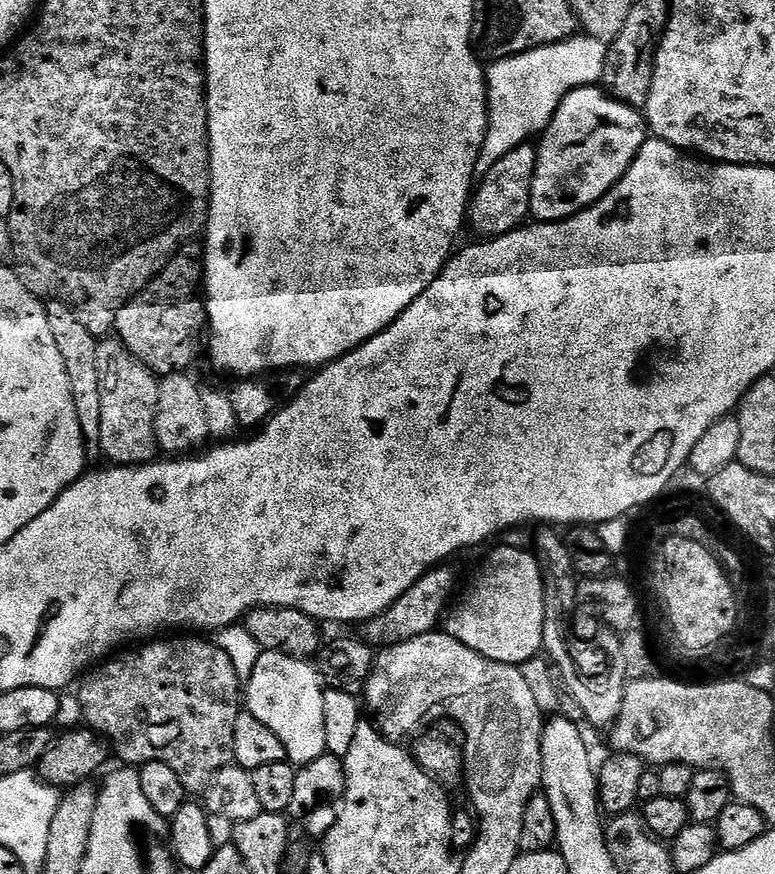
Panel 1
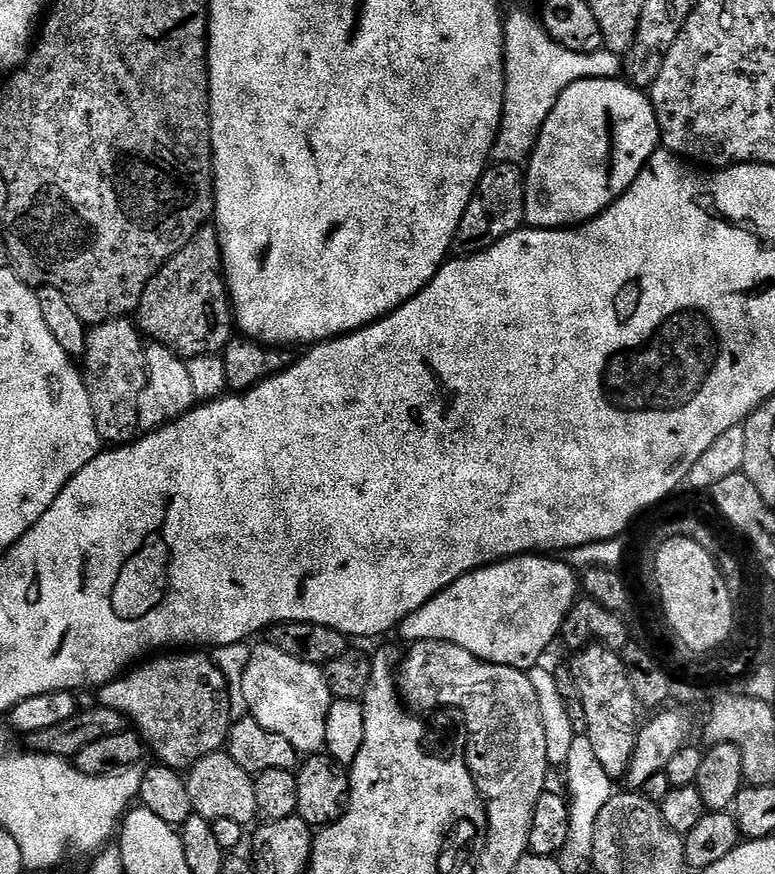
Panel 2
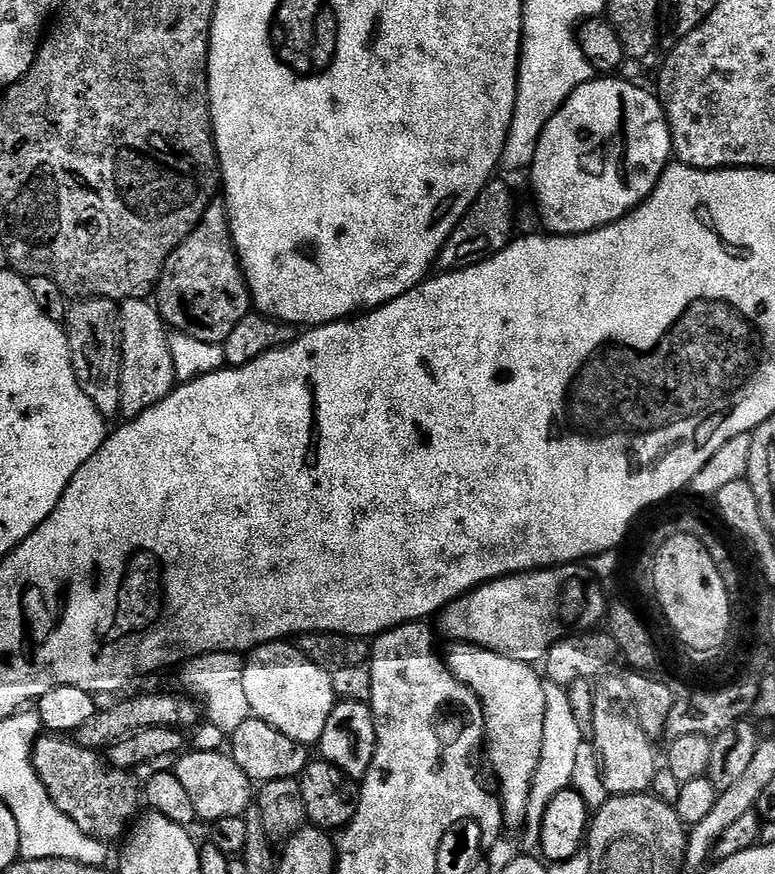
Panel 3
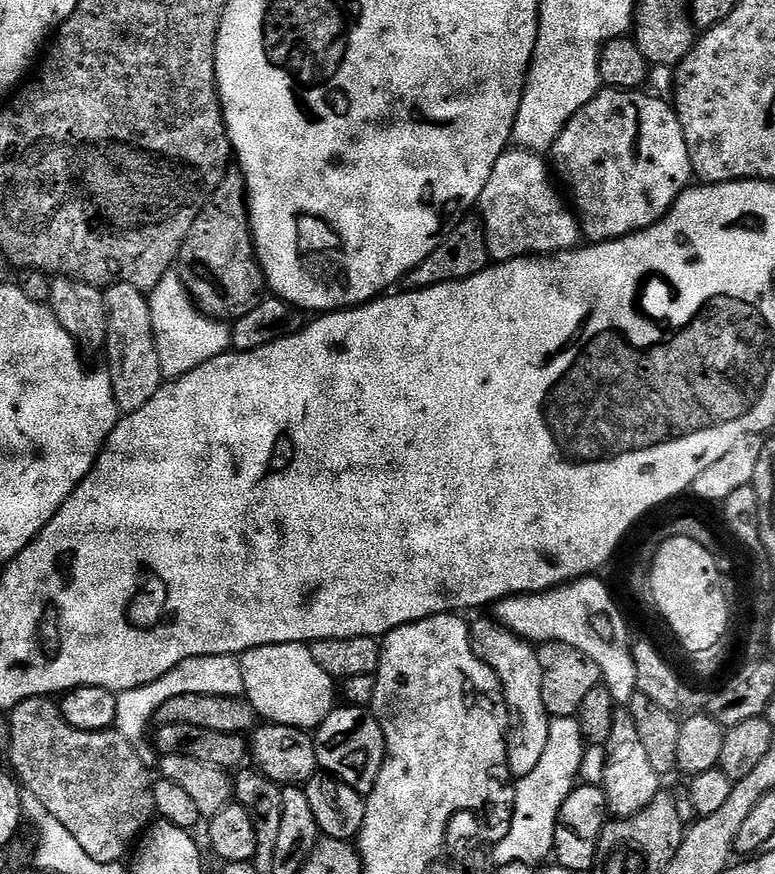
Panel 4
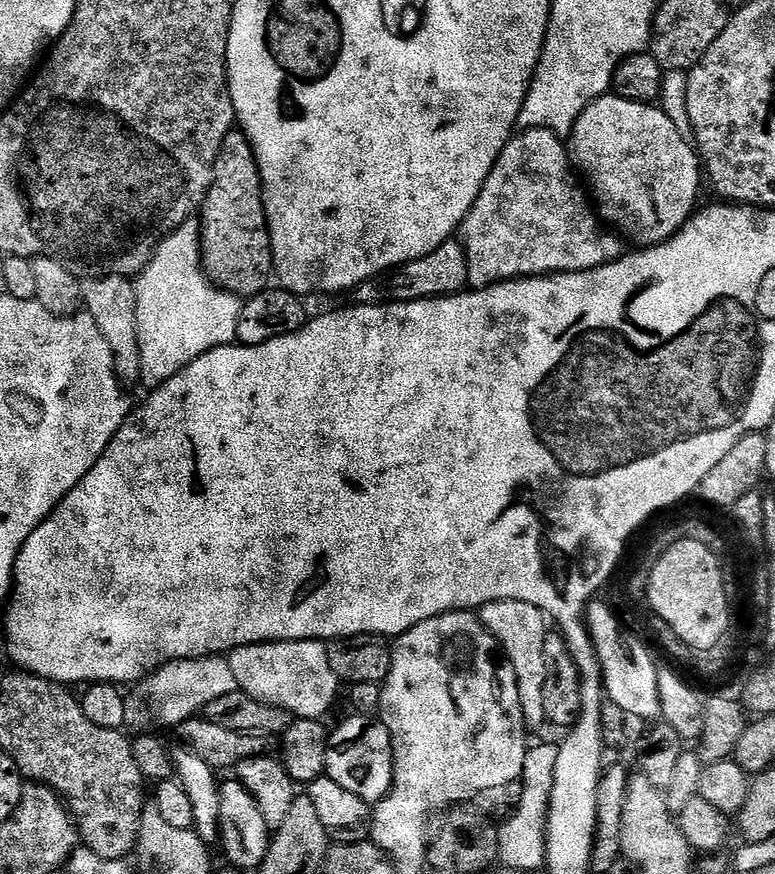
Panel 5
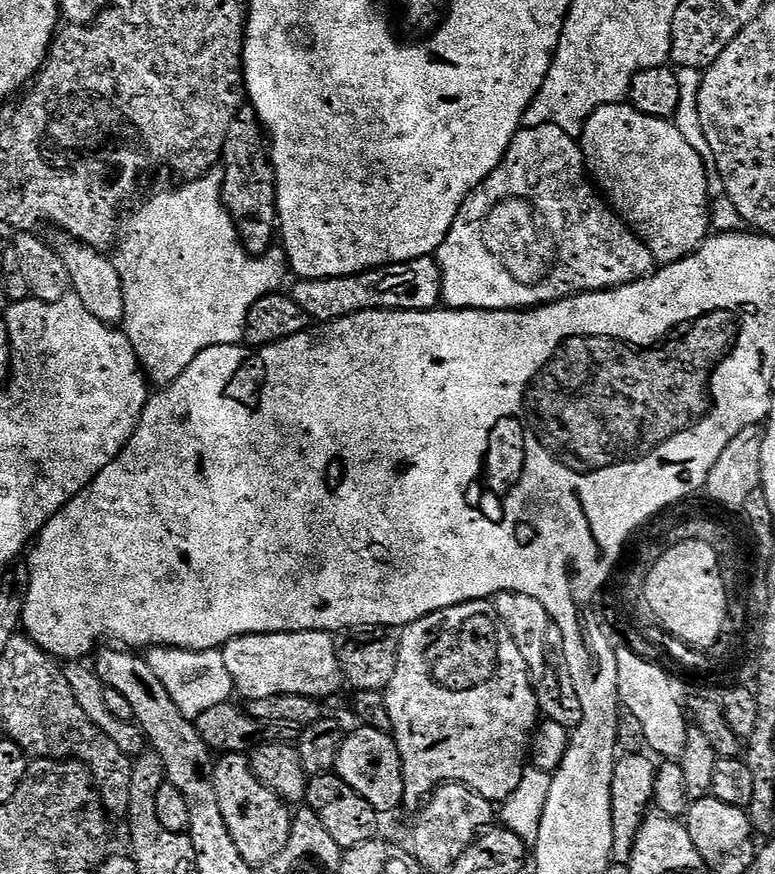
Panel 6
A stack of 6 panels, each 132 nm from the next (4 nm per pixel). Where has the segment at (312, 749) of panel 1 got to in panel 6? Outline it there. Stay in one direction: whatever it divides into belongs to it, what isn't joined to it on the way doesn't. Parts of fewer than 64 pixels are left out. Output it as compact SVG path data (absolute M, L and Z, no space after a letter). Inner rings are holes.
M275 632L265 636L239 636L222 649L226 670L230 670L232 687L251 702L282 694L305 696L327 701L327 696L345 687L338 666L335 639L326 632Z

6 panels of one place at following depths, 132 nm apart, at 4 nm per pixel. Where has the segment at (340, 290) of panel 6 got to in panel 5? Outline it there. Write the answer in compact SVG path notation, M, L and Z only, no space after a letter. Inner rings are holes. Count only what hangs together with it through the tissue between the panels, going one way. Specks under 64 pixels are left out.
M459 239L447 240L421 260L406 264L399 270L381 275L377 280L368 280L355 289L359 303L363 304L409 304L415 300L434 300L438 296L454 296L469 287L468 263L464 245Z

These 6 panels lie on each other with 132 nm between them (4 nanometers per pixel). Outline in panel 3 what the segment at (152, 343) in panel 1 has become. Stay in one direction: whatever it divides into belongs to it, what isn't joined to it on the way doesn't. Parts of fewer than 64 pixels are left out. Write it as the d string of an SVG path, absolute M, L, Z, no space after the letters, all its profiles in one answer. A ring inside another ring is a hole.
M213 202L202 214L198 227L170 254L156 281L154 303L169 329L185 332L198 338L198 342L219 345L253 311L252 291L240 269L240 257L232 241L227 203Z

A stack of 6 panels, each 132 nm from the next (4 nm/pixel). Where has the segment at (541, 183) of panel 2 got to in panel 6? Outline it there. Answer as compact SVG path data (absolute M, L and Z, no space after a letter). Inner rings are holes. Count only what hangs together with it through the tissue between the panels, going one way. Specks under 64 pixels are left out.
M627 102L607 104L590 114L578 143L595 187L606 197L612 211L650 249L657 265L673 264L692 255L708 239L710 191L706 161L682 138L671 119L647 116Z

